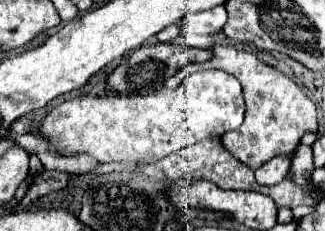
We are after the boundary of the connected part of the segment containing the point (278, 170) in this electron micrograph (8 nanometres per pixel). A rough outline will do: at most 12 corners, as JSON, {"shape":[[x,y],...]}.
{"shape":[[279,155],[255,171],[257,181],[275,185],[289,173],[291,157]]}

